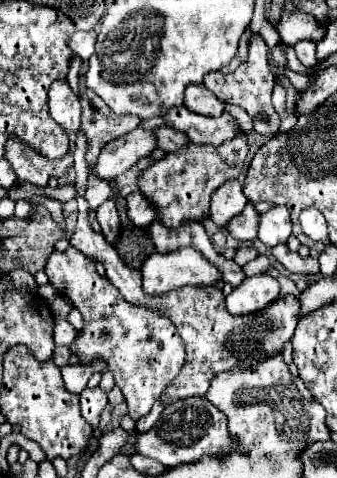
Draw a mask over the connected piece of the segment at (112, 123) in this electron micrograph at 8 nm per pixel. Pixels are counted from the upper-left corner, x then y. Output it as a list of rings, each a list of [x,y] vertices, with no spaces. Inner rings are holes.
[[[84,90],[80,96],[82,104],[82,130],[88,136],[88,162],[94,164],[98,158],[98,152],[114,138],[120,138],[122,134],[128,134],[138,124],[144,129],[154,129],[166,125],[162,117],[154,117],[148,120],[134,118],[132,114],[126,114],[118,118],[99,96],[92,90]]]

